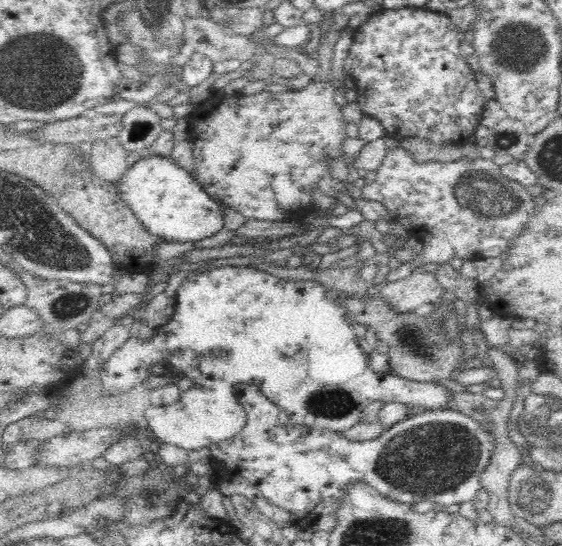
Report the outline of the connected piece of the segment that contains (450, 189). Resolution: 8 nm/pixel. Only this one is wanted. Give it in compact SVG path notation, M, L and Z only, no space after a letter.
M398 146L387 151L382 164L376 169L374 180L368 182L357 191L364 199L382 202L389 211L392 221L402 224L411 230L417 239L422 241L423 249L419 255L408 262L401 262L396 269L387 273L386 280L378 286L367 283L367 296L380 296L382 286L407 278L410 271L427 263L446 264L452 258L466 260L482 260L485 258L503 257L514 236L520 236L536 210L534 197L526 191L526 187L512 181L502 173L500 166L493 161L495 153L488 146L475 146L480 157L472 159L462 157L454 162L416 161L406 149Z

